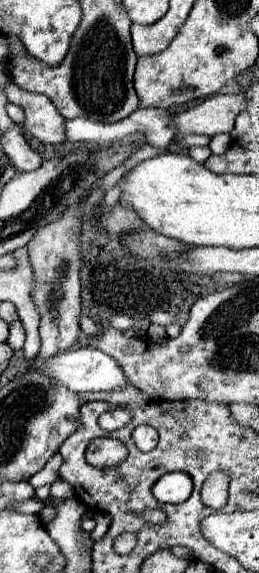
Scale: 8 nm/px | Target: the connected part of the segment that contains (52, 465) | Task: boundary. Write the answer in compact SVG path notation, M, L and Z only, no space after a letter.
M56 453L56 455L46 463L46 467L44 467L42 471L38 471L38 473L30 479L30 485L32 485L34 489L38 489L38 487L42 487L42 485L52 485L52 481L58 479L58 467L60 467L60 455Z

